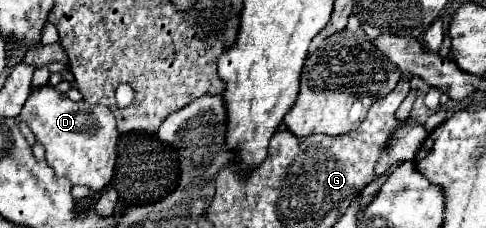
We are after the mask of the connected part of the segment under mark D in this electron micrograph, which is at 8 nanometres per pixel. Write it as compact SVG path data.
M38 86L30 90L30 96L18 116L26 122L36 136L36 142L46 150L46 162L56 172L72 182L72 186L88 186L92 192L100 192L114 174L116 164L116 120L106 106L90 106L84 100L74 102L54 86Z

